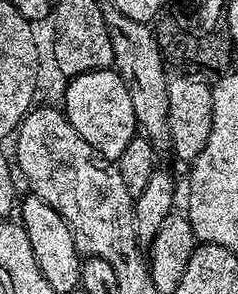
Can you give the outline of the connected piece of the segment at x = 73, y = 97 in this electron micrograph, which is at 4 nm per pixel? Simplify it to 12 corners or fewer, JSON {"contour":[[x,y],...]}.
{"contour":[[110,67],[66,81],[67,121],[107,160],[137,132]]}

